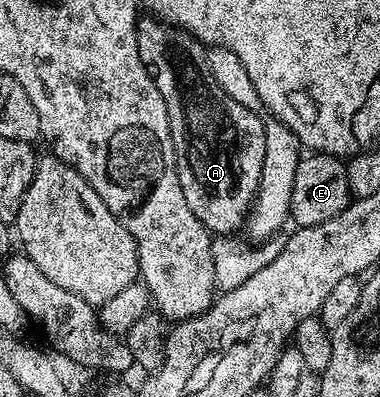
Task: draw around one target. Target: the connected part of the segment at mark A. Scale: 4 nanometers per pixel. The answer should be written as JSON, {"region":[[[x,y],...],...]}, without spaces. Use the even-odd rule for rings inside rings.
{"region":[[[145,16],[137,23],[137,43],[139,56],[155,84],[163,104],[167,104],[167,120],[171,128],[173,151],[177,157],[179,188],[187,200],[187,208],[195,212],[205,229],[217,236],[229,236],[246,225],[253,202],[257,199],[257,189],[263,176],[265,163],[266,123],[253,110],[248,110],[237,98],[232,98],[217,83],[209,62],[205,59],[206,47],[188,34],[186,30],[170,26],[160,18]]]}

